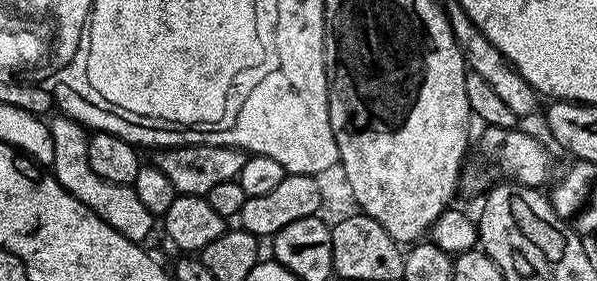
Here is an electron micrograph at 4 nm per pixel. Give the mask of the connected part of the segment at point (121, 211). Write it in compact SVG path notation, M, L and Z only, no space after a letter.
M57 116L48 123L53 147L50 169L54 178L66 192L72 193L78 201L88 205L97 216L100 216L106 224L112 225L122 236L137 243L145 242L144 239L151 233L156 223L156 217L144 208L131 184L110 183L96 176L92 165L88 163L90 135L87 128L68 116Z

